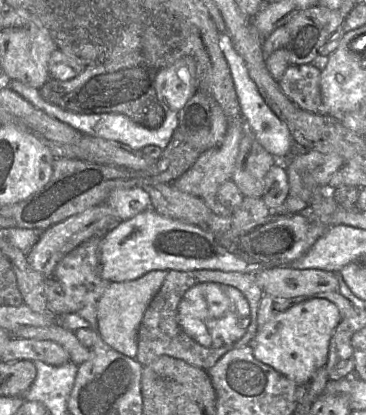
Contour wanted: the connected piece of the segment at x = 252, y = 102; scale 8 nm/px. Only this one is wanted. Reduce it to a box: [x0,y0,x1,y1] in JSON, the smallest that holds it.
[220,34,294,158]

